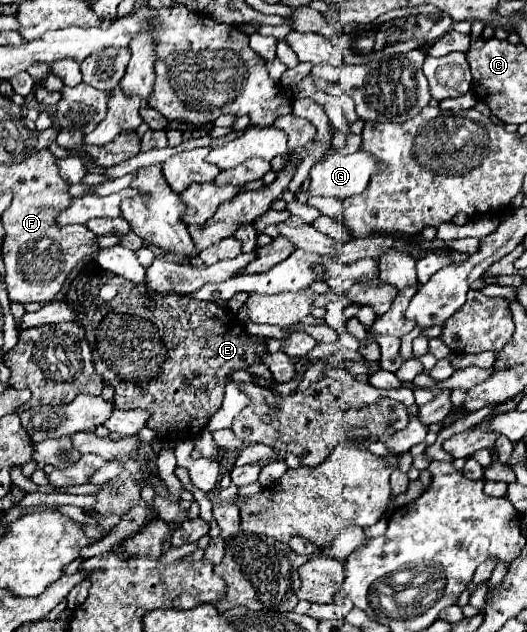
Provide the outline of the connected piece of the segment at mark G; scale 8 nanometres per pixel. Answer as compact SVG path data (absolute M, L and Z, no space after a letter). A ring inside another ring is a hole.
M335 151L313 165L309 175L309 191L311 195L347 199L363 193L377 169L379 163L367 151L357 151L351 155L341 155Z

